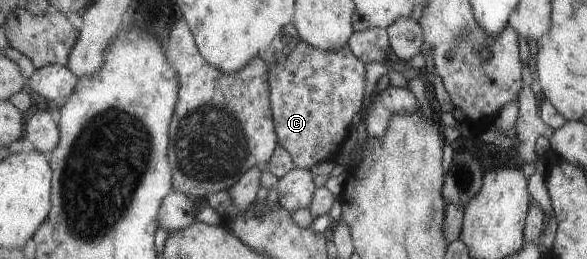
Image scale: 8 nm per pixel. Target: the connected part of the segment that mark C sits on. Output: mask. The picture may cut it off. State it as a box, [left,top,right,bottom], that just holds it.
[267,42,364,169]

